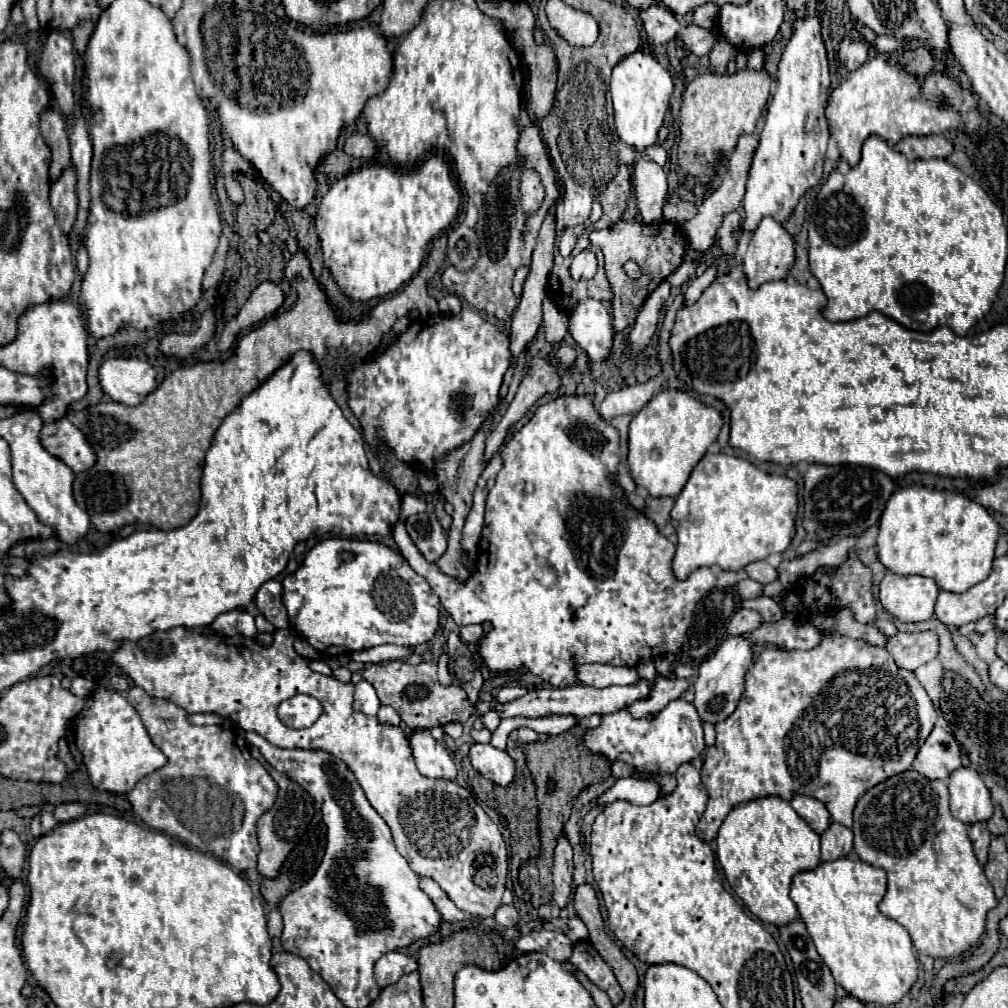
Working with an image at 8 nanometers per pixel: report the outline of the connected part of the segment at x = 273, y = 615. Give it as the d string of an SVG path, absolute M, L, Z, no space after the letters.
M266 581L258 593L256 593L256 603L258 603L258 611L262 611L262 615L276 627L276 629L284 629L288 627L288 619L286 619L286 609L280 601L282 597L282 585L278 581Z

